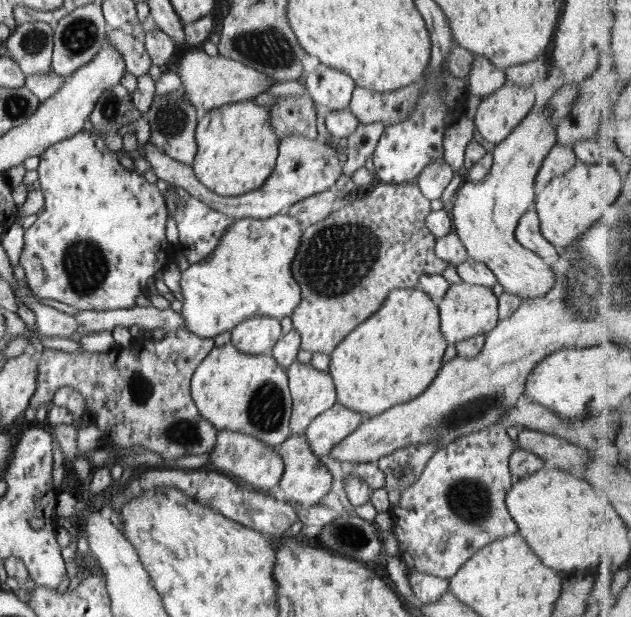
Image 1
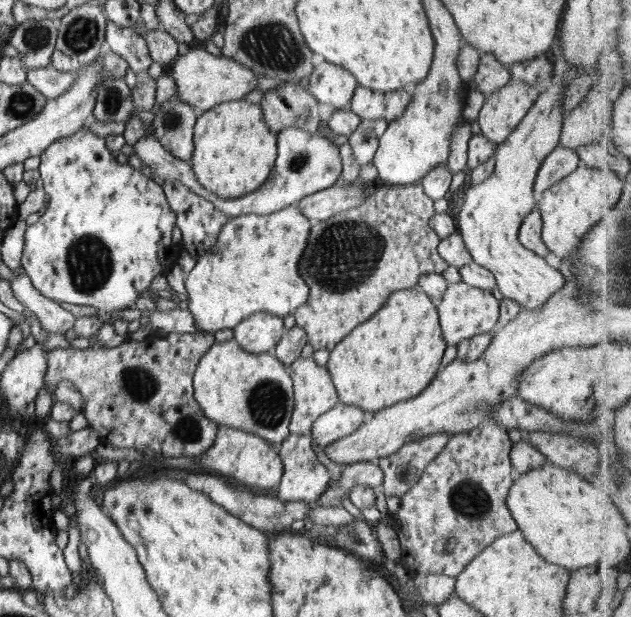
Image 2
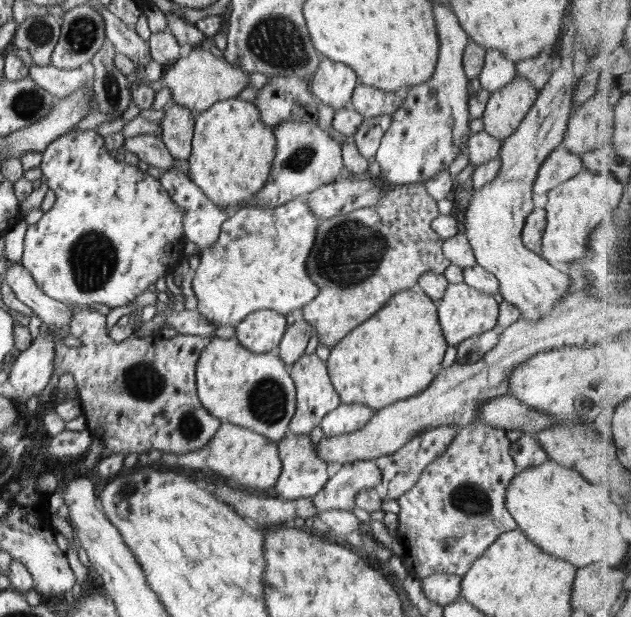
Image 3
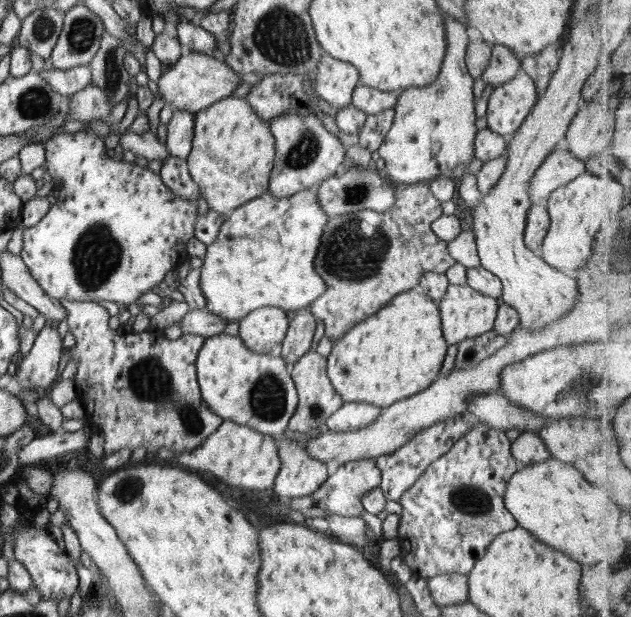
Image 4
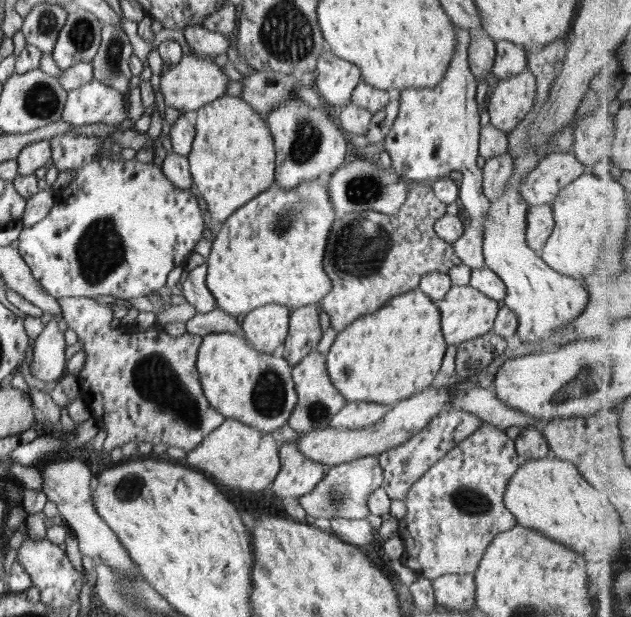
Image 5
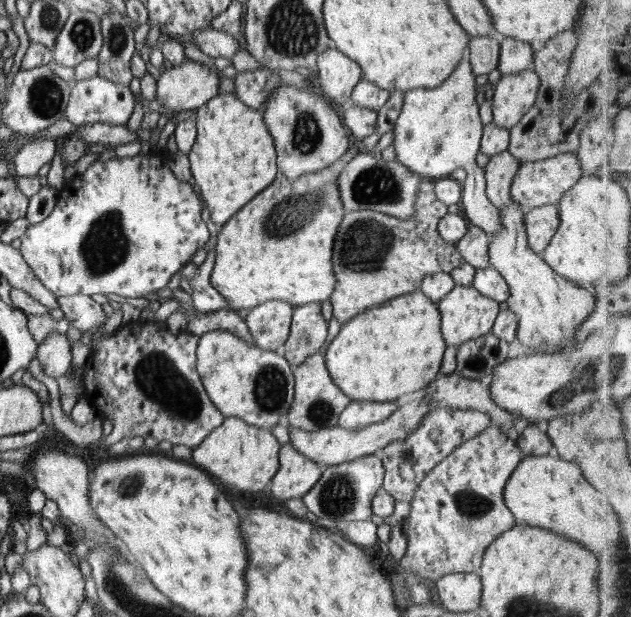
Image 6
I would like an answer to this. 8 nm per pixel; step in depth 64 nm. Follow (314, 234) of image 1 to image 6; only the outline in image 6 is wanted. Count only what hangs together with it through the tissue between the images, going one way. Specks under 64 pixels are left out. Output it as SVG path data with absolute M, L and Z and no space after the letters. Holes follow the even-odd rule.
M424 180L418 190L414 202L414 215L408 219L400 219L374 210L358 210L345 214L333 246L332 264L336 285L330 297L333 316L342 325L374 305L420 289L425 276L438 272L451 274L452 270L466 263L456 244L446 242L439 235L438 222L448 213L448 206L435 195L434 182Z

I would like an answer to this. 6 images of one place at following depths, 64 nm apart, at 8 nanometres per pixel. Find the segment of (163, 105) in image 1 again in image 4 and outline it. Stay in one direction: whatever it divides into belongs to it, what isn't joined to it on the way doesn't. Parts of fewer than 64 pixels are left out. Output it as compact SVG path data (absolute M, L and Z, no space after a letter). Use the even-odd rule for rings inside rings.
M174 108L172 118L165 126L167 129L162 139L168 154L187 159L192 150L195 114Z

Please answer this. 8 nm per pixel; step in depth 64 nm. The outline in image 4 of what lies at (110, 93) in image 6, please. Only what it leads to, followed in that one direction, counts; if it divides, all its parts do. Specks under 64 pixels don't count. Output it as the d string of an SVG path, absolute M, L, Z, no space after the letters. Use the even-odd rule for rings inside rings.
M90 82L82 90L67 97L68 106L68 121L89 122L108 116L112 112L113 102L108 98L105 90Z

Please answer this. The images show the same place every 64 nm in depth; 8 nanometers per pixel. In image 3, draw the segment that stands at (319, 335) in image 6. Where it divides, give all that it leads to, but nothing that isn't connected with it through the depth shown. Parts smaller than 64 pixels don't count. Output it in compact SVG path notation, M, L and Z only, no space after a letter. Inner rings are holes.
M297 315L295 322L285 330L279 344L279 357L286 366L293 365L304 355L304 350L308 346L308 340L310 340L312 333L311 324Z

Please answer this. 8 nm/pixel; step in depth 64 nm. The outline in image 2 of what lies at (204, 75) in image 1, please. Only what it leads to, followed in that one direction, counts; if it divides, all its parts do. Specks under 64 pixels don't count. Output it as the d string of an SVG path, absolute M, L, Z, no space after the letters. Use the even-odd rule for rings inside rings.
M189 49L188 53L180 55L180 58L175 60L169 76L172 76L174 84L176 84L177 97L182 102L189 104L198 117L206 112L206 110L214 108L214 106L221 102L244 99L244 96L248 94L248 92L254 90L256 85L259 85L263 81L260 75L256 74L253 70L224 56L219 57L212 55L206 49Z

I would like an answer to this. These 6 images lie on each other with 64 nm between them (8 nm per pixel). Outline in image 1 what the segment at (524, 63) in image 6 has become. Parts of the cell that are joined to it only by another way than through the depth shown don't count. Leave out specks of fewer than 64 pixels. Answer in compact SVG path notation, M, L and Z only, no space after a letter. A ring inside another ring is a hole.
M476 56L467 78L470 96L487 97L506 81L506 73L493 65L486 57Z

